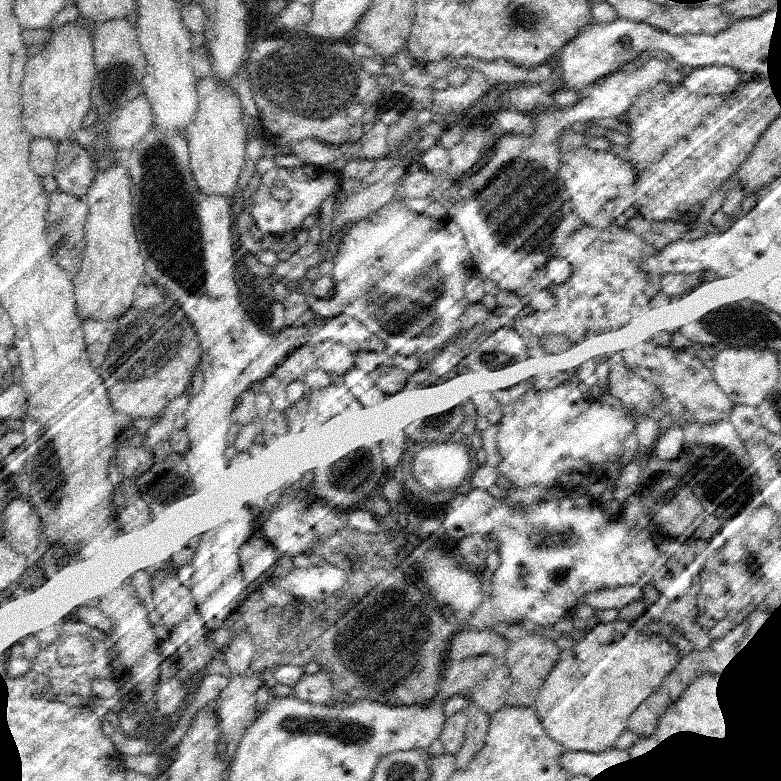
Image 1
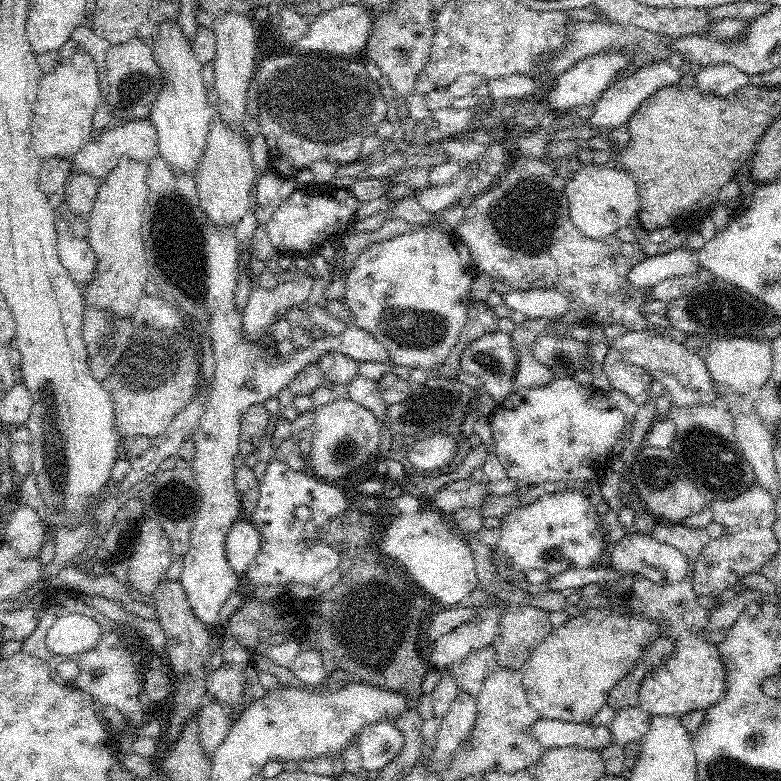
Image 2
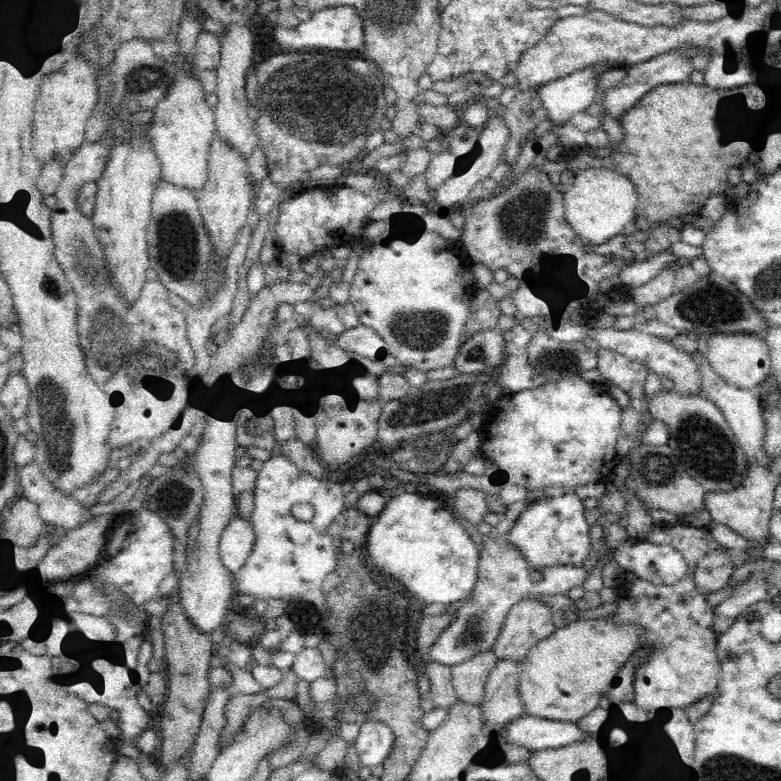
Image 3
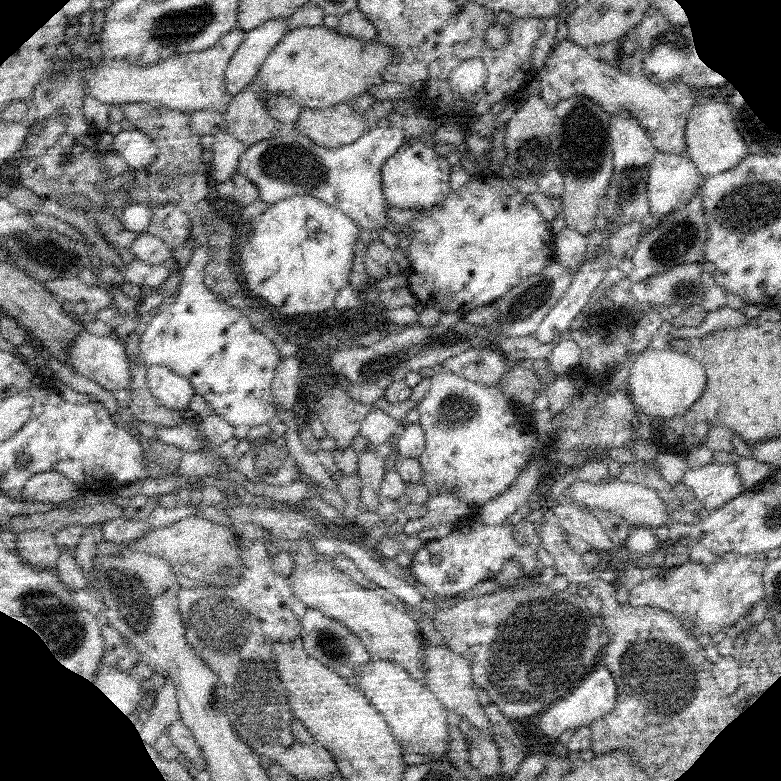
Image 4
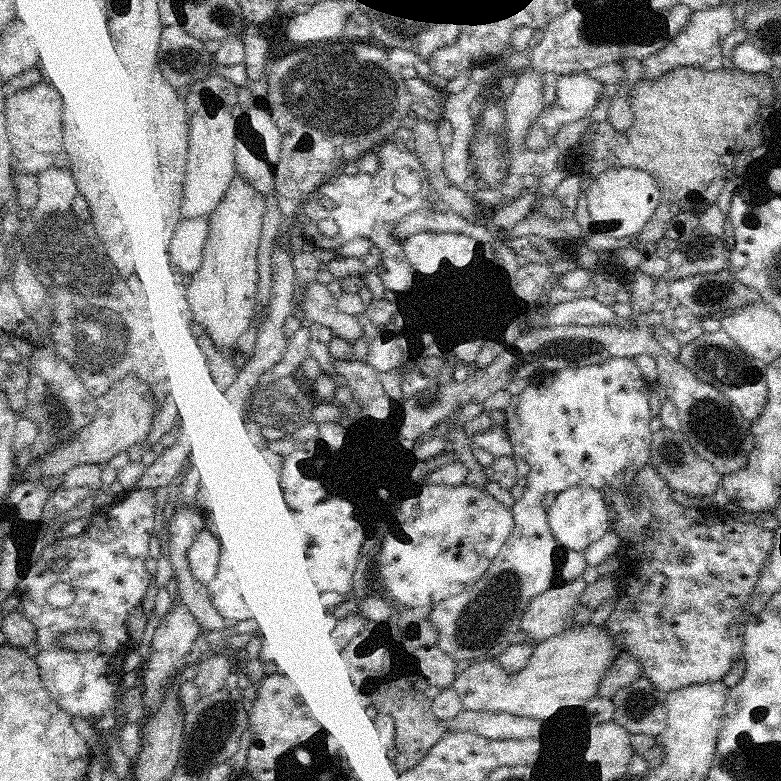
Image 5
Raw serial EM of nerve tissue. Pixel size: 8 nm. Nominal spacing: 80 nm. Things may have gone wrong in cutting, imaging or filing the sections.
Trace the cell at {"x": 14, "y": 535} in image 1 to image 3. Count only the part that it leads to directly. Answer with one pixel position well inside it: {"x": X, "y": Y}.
{"x": 25, "y": 526}

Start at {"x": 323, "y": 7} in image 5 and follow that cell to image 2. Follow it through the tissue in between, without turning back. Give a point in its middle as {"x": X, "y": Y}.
{"x": 344, "y": 31}

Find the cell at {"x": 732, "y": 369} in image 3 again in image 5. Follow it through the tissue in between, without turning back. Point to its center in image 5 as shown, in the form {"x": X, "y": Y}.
{"x": 756, "y": 330}

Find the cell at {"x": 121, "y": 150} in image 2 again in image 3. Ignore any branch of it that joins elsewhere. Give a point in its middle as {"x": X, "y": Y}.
{"x": 110, "y": 331}

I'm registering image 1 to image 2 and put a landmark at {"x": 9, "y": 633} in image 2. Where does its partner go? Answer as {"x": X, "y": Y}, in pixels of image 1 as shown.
{"x": 16, "y": 647}

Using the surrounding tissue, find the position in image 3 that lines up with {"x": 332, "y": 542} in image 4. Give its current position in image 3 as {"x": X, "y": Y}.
{"x": 245, "y": 319}

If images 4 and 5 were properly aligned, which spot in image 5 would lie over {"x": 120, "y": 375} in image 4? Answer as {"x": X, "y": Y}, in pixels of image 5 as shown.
{"x": 181, "y": 595}

